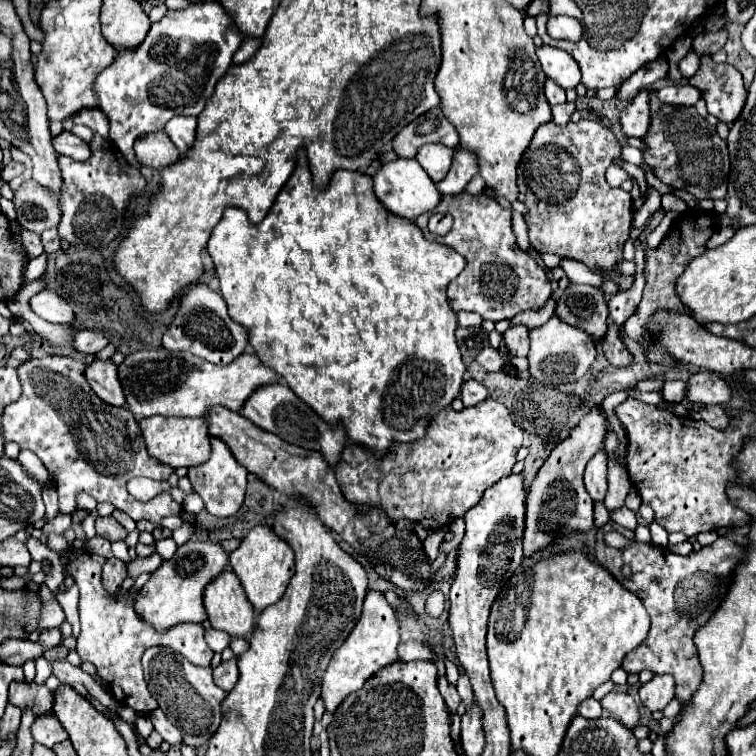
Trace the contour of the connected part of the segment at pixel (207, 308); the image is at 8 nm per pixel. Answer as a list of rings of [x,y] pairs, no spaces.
[[[192,284],[190,290],[180,298],[178,312],[172,320],[172,326],[162,338],[162,346],[166,350],[190,350],[192,354],[218,364],[228,366],[234,358],[238,358],[248,346],[248,330],[234,322],[226,312],[224,298],[210,290],[206,284]]]

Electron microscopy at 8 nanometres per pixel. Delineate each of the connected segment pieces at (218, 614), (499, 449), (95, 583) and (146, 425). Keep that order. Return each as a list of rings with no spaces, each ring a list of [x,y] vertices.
[[[234,572],[220,574],[206,588],[204,606],[208,620],[216,630],[224,630],[230,636],[246,638],[256,628],[256,612]]]
[[[486,398],[472,408],[462,408],[460,412],[452,410],[452,406],[442,408],[426,428],[426,434],[422,438],[414,442],[394,442],[394,446],[390,446],[390,450],[386,450],[382,456],[374,456],[374,452],[368,452],[360,444],[350,442],[344,448],[334,472],[340,490],[350,504],[368,508],[380,506],[392,524],[396,524],[400,518],[408,518],[412,522],[420,522],[426,530],[438,530],[464,516],[466,510],[480,502],[486,488],[512,474],[512,468],[518,462],[516,454],[520,446],[522,430],[512,422],[506,406],[492,398]]]
[[[84,552],[72,564],[68,564],[68,574],[74,576],[80,588],[80,644],[76,652],[80,654],[82,662],[90,662],[96,666],[98,676],[102,676],[114,694],[114,700],[120,706],[130,706],[140,714],[152,712],[158,708],[156,700],[152,698],[144,674],[142,674],[142,654],[150,646],[170,646],[172,650],[180,652],[188,662],[196,666],[210,666],[214,652],[208,648],[204,640],[204,626],[194,622],[182,622],[178,626],[170,626],[164,632],[154,630],[146,624],[138,612],[134,610],[134,602],[138,592],[128,598],[110,598],[108,590],[102,584],[102,566],[106,558]]]
[[[150,416],[140,420],[142,434],[148,446],[148,454],[160,462],[180,468],[180,466],[198,466],[210,458],[210,434],[208,422],[204,418],[174,418],[174,416]]]

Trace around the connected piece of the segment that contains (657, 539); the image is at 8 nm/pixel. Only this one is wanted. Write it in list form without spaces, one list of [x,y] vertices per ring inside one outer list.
[[[652,522],[650,524],[650,532],[652,532],[652,542],[656,546],[668,546],[668,532],[662,530],[662,526],[658,526],[658,522]]]

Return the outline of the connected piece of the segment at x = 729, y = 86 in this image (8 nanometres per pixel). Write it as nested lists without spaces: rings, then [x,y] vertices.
[[[702,56],[702,66],[696,76],[690,78],[692,86],[702,90],[708,112],[724,124],[734,124],[746,102],[746,88],[742,76],[730,64],[716,64],[708,56]]]

